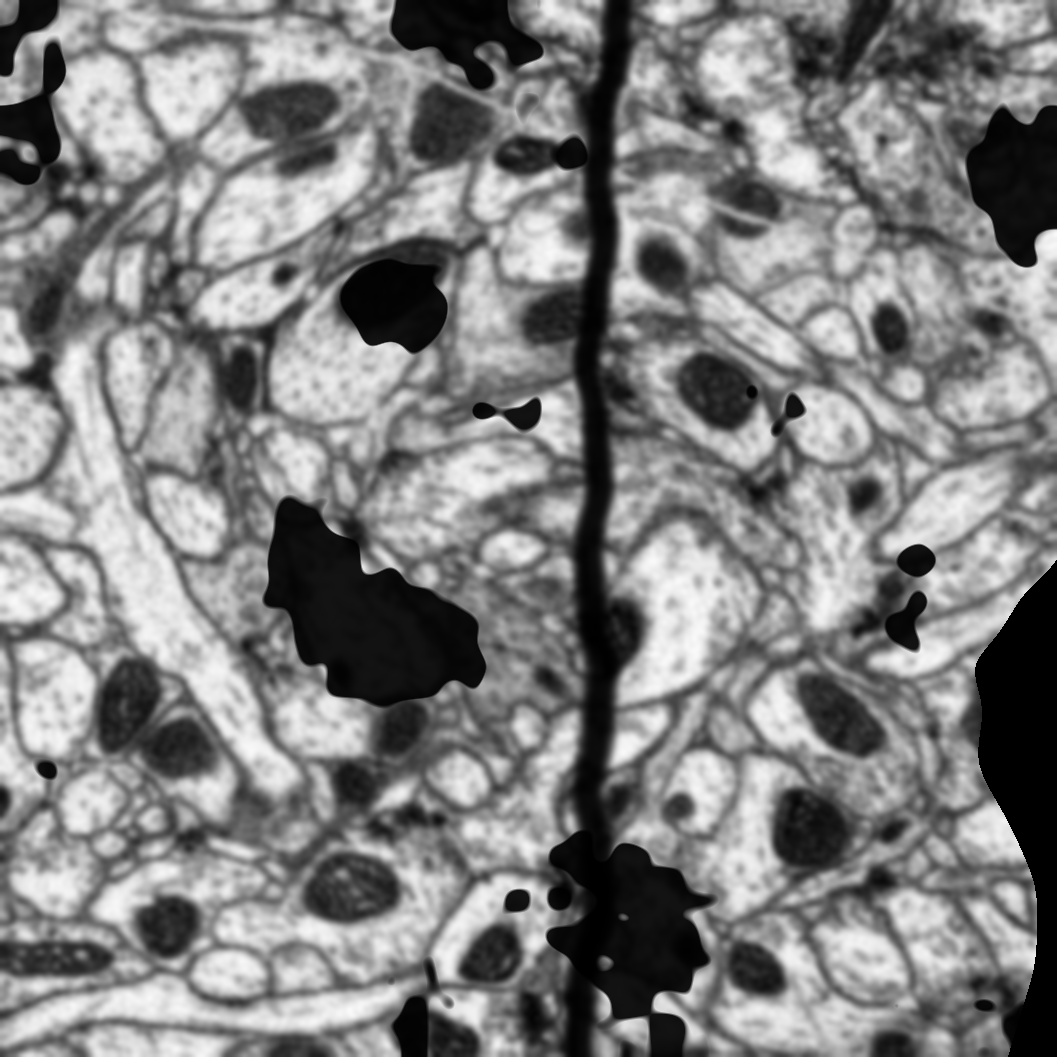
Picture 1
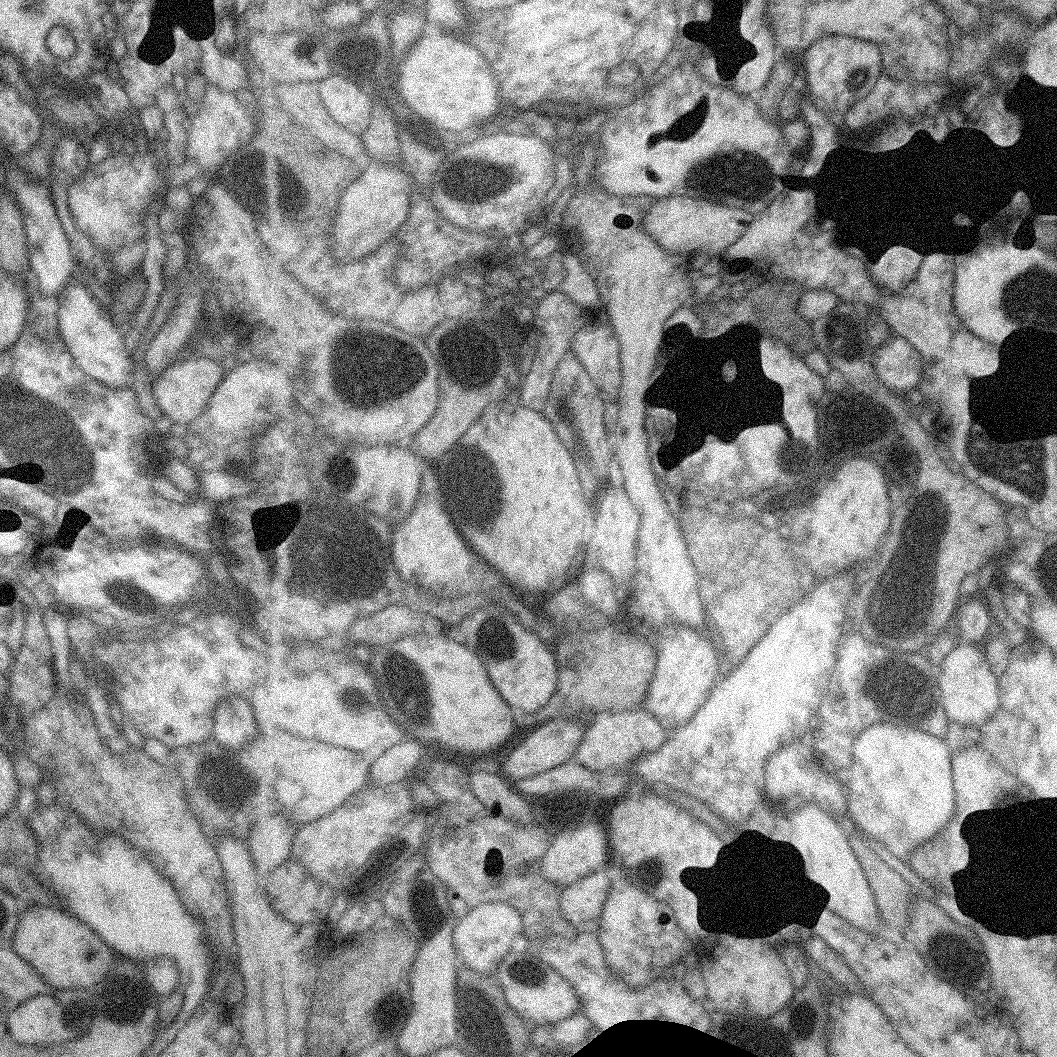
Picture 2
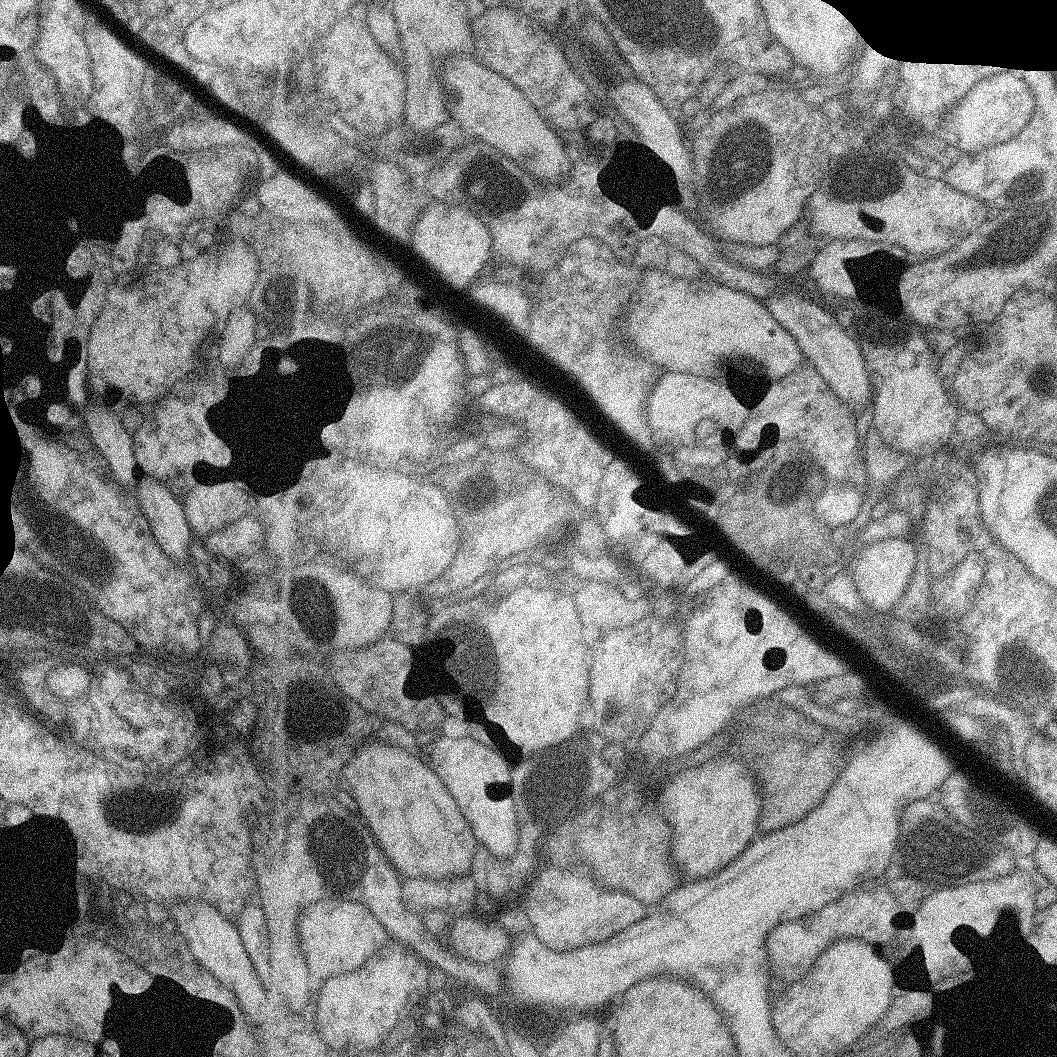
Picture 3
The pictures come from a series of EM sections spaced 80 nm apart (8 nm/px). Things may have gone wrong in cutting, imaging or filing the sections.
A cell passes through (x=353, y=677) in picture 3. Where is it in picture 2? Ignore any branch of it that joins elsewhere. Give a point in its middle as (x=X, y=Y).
(x=427, y=547)

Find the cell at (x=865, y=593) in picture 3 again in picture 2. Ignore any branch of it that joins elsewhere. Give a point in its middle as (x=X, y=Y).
(x=899, y=366)

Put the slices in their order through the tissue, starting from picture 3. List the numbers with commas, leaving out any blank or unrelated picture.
3, 1, 2

